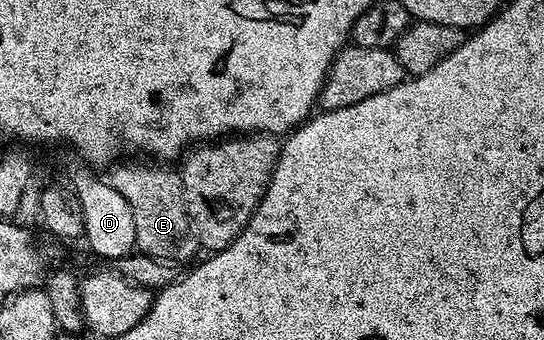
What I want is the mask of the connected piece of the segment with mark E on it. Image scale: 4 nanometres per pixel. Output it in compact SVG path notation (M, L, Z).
M121 160L108 171L107 181L111 188L115 188L127 200L131 208L136 249L164 262L188 263L198 257L197 237L187 216L180 173L176 169L168 170L165 166L168 165L153 160Z

